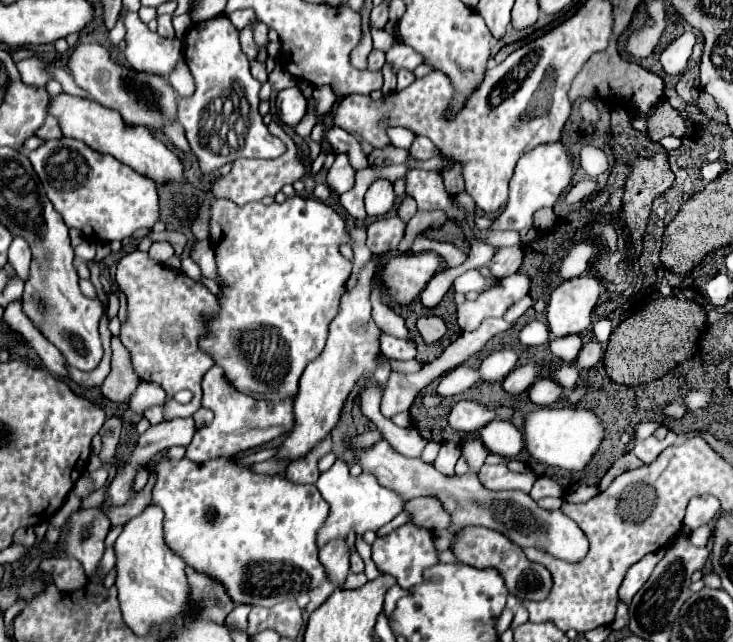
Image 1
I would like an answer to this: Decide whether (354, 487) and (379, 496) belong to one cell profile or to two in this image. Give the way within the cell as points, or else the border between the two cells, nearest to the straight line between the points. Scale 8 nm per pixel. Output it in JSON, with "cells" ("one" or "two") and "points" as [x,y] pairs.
{"cells":"one","points":[[367,497]]}

